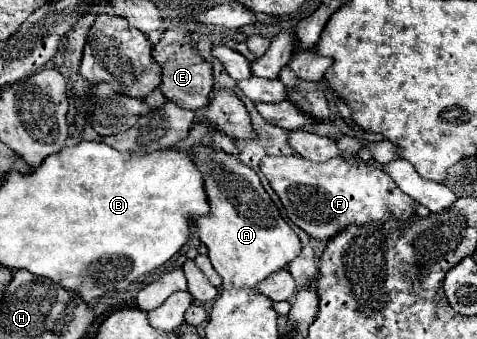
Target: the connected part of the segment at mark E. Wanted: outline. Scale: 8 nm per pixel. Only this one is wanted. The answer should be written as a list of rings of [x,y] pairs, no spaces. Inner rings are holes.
[[[182,19],[182,27],[176,25],[176,27],[166,29],[160,43],[154,47],[154,59],[162,65],[162,83],[160,83],[162,93],[176,105],[198,111],[198,109],[206,107],[210,101],[214,75],[212,75],[212,65],[198,55],[196,47],[190,45],[190,39],[188,39],[190,35],[192,33],[188,29],[186,19]]]

